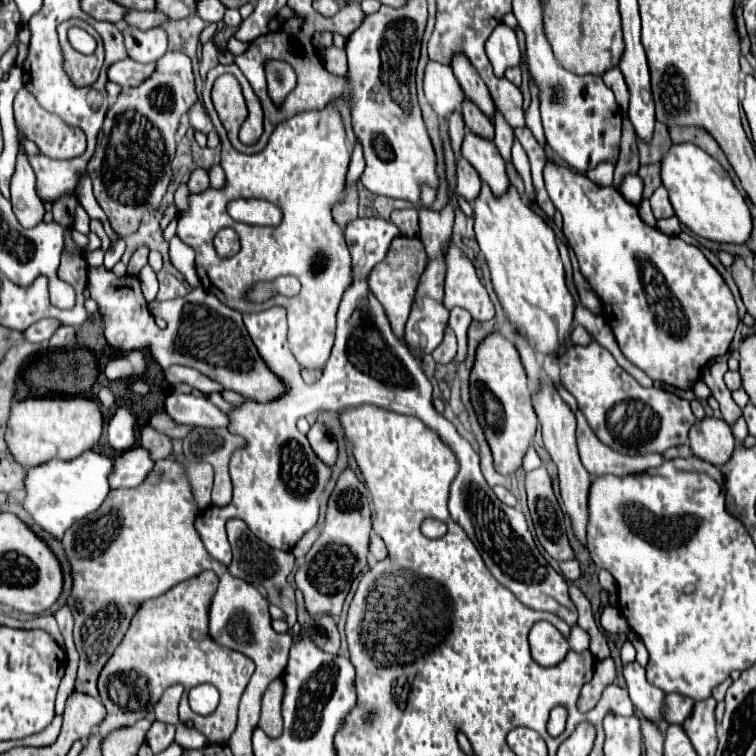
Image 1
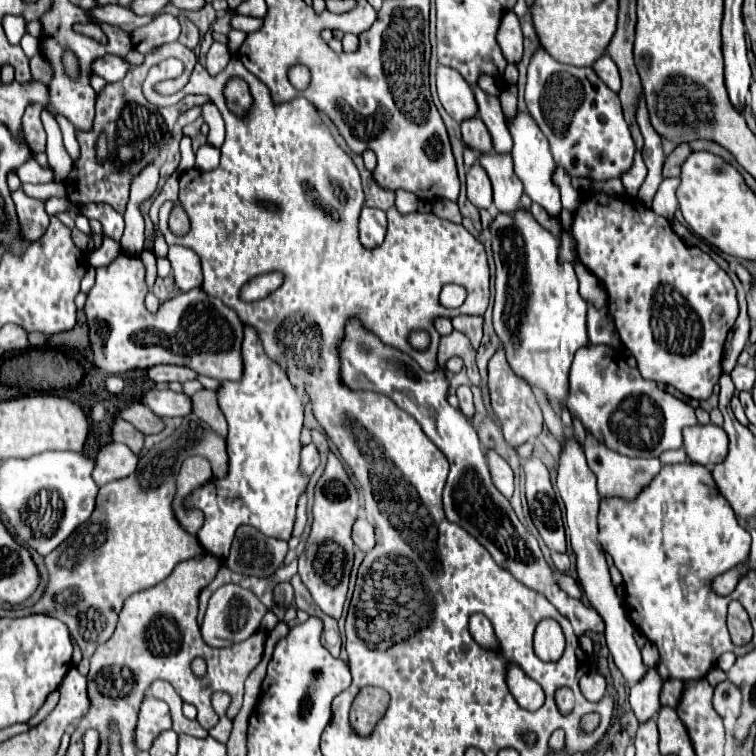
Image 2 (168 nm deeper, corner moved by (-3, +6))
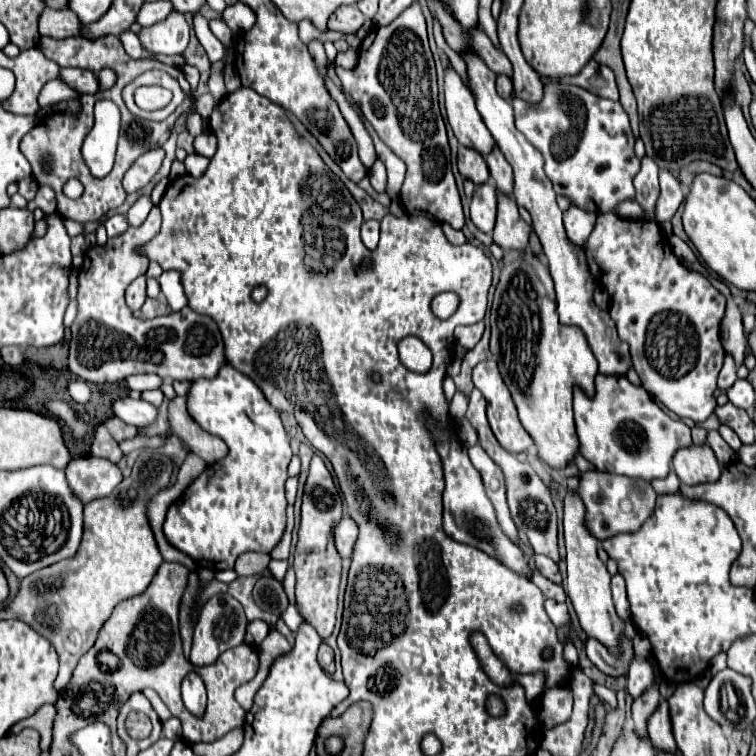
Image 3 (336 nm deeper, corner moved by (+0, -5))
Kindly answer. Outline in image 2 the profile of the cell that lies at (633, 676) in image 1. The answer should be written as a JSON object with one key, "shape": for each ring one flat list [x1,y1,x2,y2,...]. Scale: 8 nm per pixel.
{"shape":[[568,432,568,442,566,448,562,450,560,456,560,468,558,468,558,490,560,496,564,500,566,506,566,522,568,522,568,530,570,530,570,546,576,554,576,572,578,572,578,584,582,586,588,602,592,604,592,608,600,614,600,618,606,624,604,630,604,638,608,644,608,650,614,658,614,664,618,666,618,670,624,674,628,684,634,684,636,680,640,680,640,676,644,676,644,672,648,670,642,662,640,656,640,648,636,646,634,640,634,632,636,626,630,620,630,614,626,610,626,604,620,596,616,596,610,572,608,572,608,564,604,558,604,550,598,542,598,506,600,506,600,494,596,492,596,478,592,476,592,470,588,468,586,460,584,460,584,452,578,446,578,442,572,438,572,434]]}

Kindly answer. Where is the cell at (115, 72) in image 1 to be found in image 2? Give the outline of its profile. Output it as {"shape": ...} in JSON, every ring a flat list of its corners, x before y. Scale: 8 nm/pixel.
{"shape":[[104,54,102,58,92,62,92,72,100,78,104,78,106,82,116,82,122,80,124,74,128,72,128,68,132,68,130,64,126,64,120,56,112,56,112,54]]}

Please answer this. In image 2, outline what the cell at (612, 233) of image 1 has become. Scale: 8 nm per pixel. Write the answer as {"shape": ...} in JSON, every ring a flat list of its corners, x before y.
{"shape":[[592,194,592,198,582,200,576,210,572,234,576,236,576,244,580,244,580,260,584,260,584,266,606,286,608,308,618,334,634,354,640,374,648,380,674,386,692,400,708,400,722,374,726,336,738,316,736,288,728,274,706,252,696,246,686,246,666,218,656,216,636,198]]}

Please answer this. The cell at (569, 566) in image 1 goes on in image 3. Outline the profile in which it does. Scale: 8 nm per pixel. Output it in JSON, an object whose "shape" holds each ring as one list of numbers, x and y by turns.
{"shape":[[535,555,535,565,547,579,551,579,553,583,561,583,561,573,559,573,559,567,555,561,551,561,545,555]]}

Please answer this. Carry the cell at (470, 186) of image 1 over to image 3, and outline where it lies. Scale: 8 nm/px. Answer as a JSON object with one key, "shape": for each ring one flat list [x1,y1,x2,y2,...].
{"shape":[[491,181,477,185,471,199,471,221,483,233,493,233,497,213,497,189]]}

